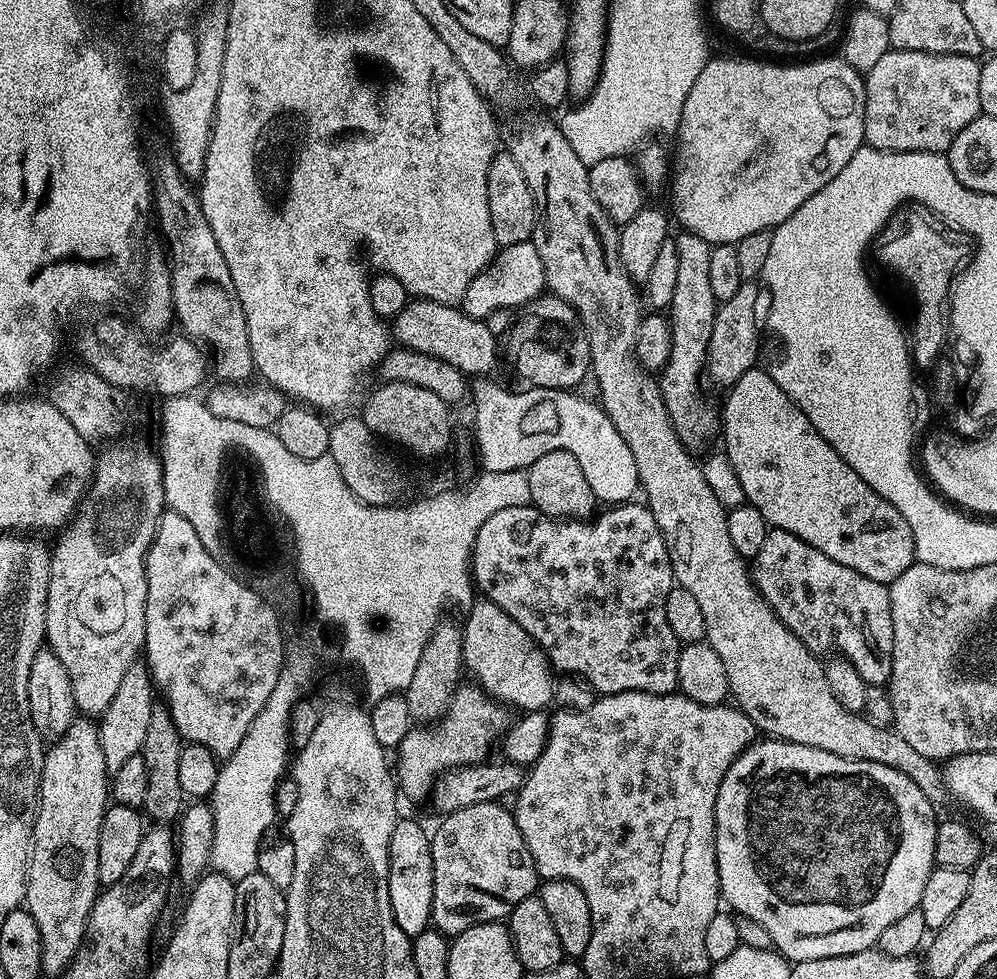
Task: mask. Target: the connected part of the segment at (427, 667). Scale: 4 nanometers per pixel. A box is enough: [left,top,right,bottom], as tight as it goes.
[402,618,462,726]

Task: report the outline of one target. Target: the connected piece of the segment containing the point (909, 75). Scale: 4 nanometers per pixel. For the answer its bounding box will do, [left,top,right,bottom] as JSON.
[864,50,981,153]

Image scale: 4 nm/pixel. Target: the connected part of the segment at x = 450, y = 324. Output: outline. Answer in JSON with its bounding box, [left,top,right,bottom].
[390,299,498,378]

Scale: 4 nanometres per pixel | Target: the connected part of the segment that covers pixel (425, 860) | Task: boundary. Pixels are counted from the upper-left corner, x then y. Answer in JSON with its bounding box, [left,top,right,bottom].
[388,819,434,938]

